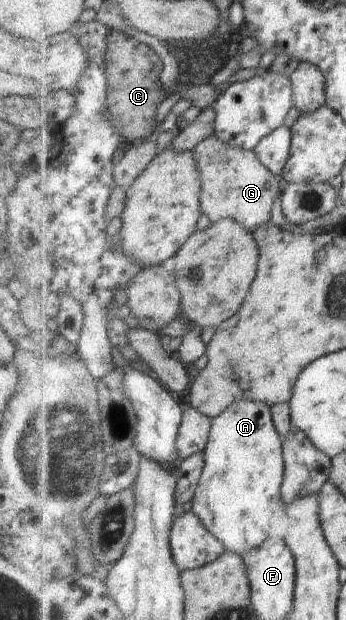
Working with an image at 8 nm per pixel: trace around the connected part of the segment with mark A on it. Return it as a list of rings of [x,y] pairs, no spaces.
[[[243,399],[213,418],[211,442],[204,451],[205,470],[192,510],[224,542],[227,551],[243,557],[267,542],[272,517],[283,497],[287,468],[283,440],[273,408],[266,402]]]

